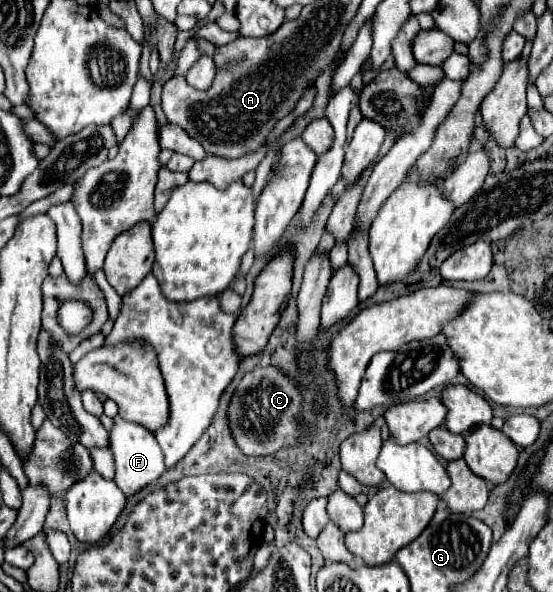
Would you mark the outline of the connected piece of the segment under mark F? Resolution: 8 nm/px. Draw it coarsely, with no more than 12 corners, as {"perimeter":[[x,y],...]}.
{"perimeter":[[113,417],[109,449],[125,495],[161,477],[163,453],[143,425]]}

